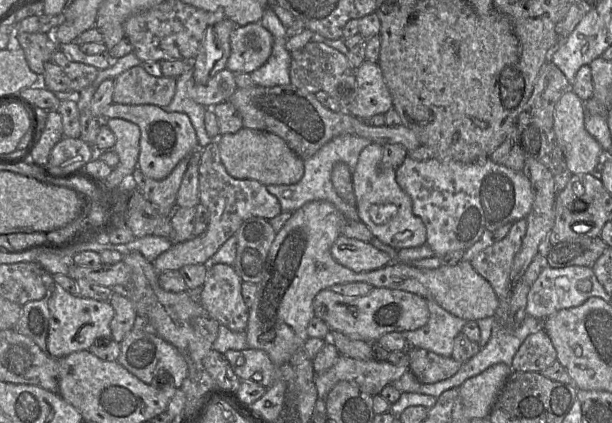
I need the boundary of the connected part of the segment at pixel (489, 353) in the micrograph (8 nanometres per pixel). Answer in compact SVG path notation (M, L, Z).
M526 316L521 325L510 330L497 320L492 327L489 342L480 351L462 364L451 378L433 384L422 384L420 392L438 398L449 389L459 388L466 380L477 376L495 364L511 366L513 357L524 340L542 330L542 322Z

